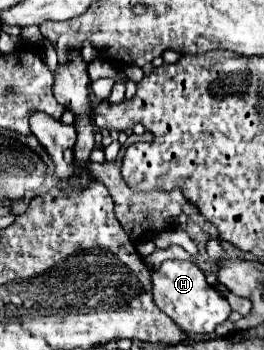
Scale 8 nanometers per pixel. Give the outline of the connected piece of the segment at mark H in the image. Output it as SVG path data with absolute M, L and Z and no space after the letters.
M164 261L150 275L154 303L164 311L174 323L178 323L186 333L214 333L218 323L224 323L230 315L230 305L224 297L218 295L214 287L210 287L204 279L204 273L192 261Z

